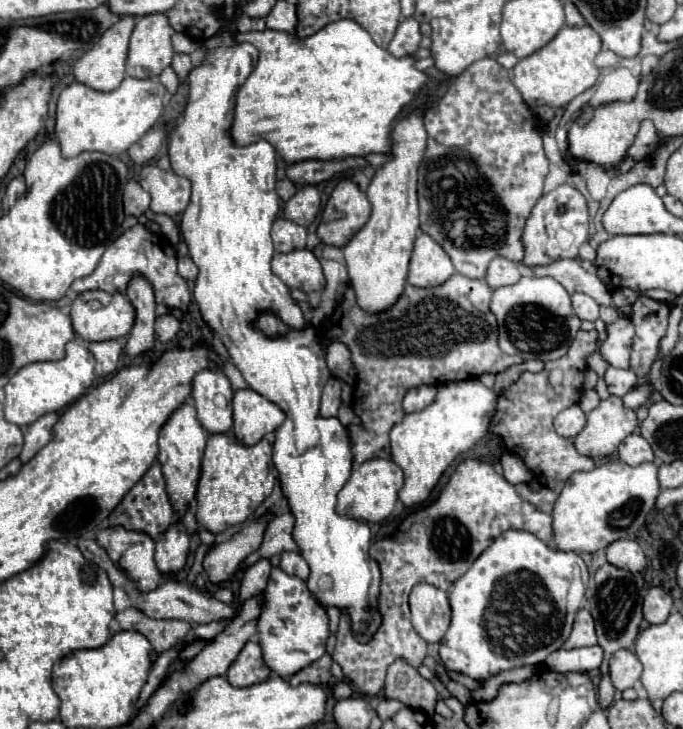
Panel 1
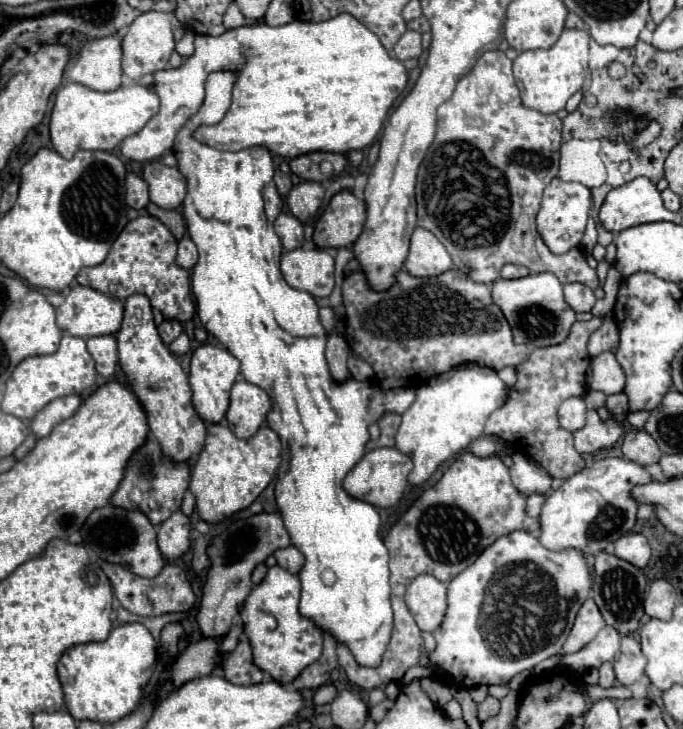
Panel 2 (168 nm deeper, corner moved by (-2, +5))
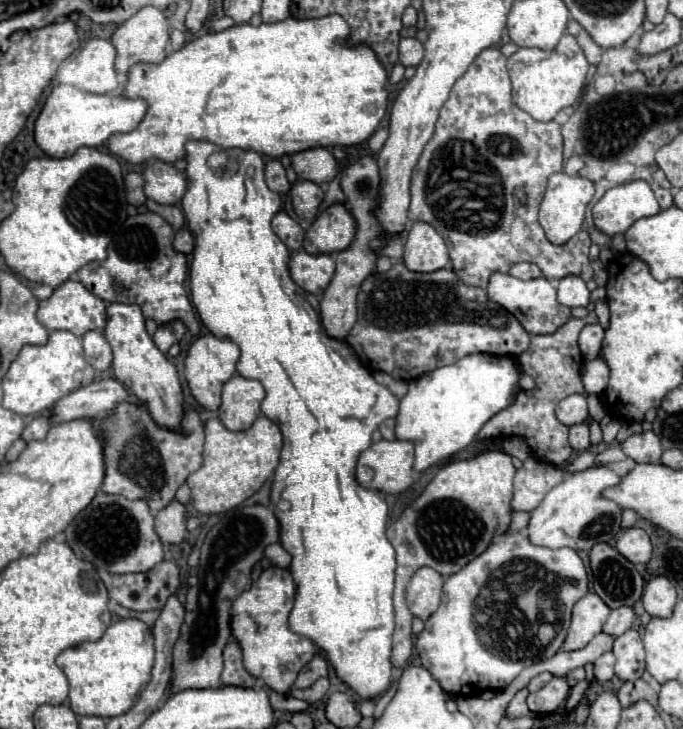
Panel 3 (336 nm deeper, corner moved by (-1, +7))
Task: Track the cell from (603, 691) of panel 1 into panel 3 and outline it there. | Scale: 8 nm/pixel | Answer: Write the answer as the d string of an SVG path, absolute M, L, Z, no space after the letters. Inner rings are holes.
M604 652L596 662L594 662L594 676L598 682L608 682L614 676L614 654Z

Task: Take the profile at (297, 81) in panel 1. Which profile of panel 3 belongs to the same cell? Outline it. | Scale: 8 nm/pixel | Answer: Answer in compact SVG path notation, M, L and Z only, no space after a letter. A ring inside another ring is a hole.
M330 14L324 18L314 18L314 20L298 20L298 18L286 18L282 22L274 22L274 24L260 24L260 26L252 26L252 24L236 24L228 30L222 32L208 32L192 42L188 42L184 48L180 48L178 52L166 56L164 62L160 64L138 64L130 68L128 74L128 86L124 90L124 96L128 98L144 98L148 102L148 112L144 116L144 120L138 124L138 128L134 132L126 132L126 134L112 134L108 140L108 148L114 156L124 158L126 162L132 164L142 164L146 160L162 160L162 162L176 162L180 158L184 158L184 142L188 140L206 140L216 144L218 148L244 148L244 150L256 150L264 156L270 158L280 158L284 154L296 154L308 148L328 148L328 146L354 146L354 144L362 144L366 142L372 132L378 128L380 120L386 114L386 106L388 106L388 90L386 90L386 82L388 82L388 74L382 66L382 62L378 60L376 52L366 44L350 44L350 26L348 22L340 16L340 14Z

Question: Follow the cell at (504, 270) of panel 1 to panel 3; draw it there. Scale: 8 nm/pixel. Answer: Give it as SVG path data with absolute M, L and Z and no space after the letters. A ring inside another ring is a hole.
M530 262L514 264L514 266L508 270L508 274L510 274L510 276L514 276L514 278L520 278L520 280L532 280L532 278L542 276L540 268L538 268L538 266L534 266L534 264L530 264Z

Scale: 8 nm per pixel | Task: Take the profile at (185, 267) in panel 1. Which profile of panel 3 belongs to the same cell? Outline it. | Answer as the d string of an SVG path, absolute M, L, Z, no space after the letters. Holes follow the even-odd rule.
M182 228L182 230L176 232L174 250L180 252L180 254L186 254L186 256L192 254L192 250L194 250L194 238L192 238L192 234L190 234L188 228Z

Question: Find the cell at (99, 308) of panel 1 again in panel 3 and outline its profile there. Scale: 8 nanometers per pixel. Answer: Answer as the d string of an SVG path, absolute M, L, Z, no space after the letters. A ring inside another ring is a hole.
M68 280L62 286L54 290L54 294L48 298L48 302L40 302L38 308L38 320L48 330L68 330L76 336L84 336L90 330L104 330L108 316L106 316L106 302L98 296L94 296L90 290L86 290L80 282Z

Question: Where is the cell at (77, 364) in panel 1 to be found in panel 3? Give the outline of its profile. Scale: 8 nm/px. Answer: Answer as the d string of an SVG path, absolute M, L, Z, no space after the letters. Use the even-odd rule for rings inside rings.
M48 330L46 346L24 346L18 358L12 362L10 370L2 378L4 402L8 410L20 416L36 416L48 412L56 400L70 394L76 388L88 386L94 382L94 368L86 362L82 350L82 338L68 330Z

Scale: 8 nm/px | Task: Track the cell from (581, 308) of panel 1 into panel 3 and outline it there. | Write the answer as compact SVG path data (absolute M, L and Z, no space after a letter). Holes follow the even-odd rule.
M566 276L558 282L558 302L576 308L576 306L588 306L590 302L590 290L586 288L586 282L578 276Z

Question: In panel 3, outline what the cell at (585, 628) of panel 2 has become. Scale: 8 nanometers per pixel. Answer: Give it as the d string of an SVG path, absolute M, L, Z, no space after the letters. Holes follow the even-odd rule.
M586 594L572 612L572 624L564 642L564 650L584 648L596 634L602 632L602 626L610 614L610 608L594 594Z

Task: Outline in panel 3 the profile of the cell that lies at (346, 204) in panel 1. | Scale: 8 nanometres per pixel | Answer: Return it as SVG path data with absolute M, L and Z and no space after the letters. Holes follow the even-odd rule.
M344 204L328 206L310 226L304 240L304 250L308 254L330 254L346 250L356 236L354 216Z

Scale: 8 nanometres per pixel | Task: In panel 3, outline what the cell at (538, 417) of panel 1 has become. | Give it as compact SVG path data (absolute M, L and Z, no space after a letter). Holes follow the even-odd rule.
M590 312L586 318L570 318L570 322L566 322L566 326L562 326L554 334L532 336L530 348L518 356L518 362L522 372L534 378L536 388L520 390L516 394L516 400L508 408L500 410L494 418L490 418L490 422L486 422L486 426L482 426L478 438L520 436L530 446L534 458L554 466L566 464L572 456L572 446L568 442L568 428L562 426L562 422L558 422L554 408L562 398L570 396L572 392L580 392L580 394L584 392L584 386L580 380L580 368L584 358L578 348L578 334L584 326L596 324L596 322L598 322L596 312Z

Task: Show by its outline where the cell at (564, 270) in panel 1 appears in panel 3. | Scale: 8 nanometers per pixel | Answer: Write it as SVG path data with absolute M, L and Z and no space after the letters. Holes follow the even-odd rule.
M486 48L470 64L468 72L462 78L456 80L456 84L452 86L450 98L446 100L446 104L440 110L440 118L436 122L436 132L434 132L432 140L424 146L424 152L422 152L422 156L420 156L416 168L414 168L414 174L412 174L412 188L410 188L410 192L412 192L412 204L410 204L410 210L408 210L408 218L414 220L414 222L428 222L430 226L434 226L434 230L438 234L442 234L442 238L446 240L446 246L450 250L452 268L454 268L456 276L462 282L466 282L468 286L486 288L490 274L494 274L494 272L508 272L510 266L512 264L518 264L518 262L534 262L548 280L562 280L562 278L574 274L574 276L580 276L582 280L588 282L592 278L592 266L590 266L590 260L588 260L588 248L590 248L592 242L590 242L588 232L582 230L574 238L570 238L564 246L554 246L544 236L544 230L542 230L542 226L540 226L538 221L540 200L542 200L542 194L546 190L546 180L548 180L550 174L560 172L560 170L562 170L562 136L560 136L560 124L556 120L538 122L538 120L534 120L530 114L526 114L524 110L520 110L512 102L512 84L510 84L510 76L508 76L508 70L506 70L506 56L500 52L500 48Z

